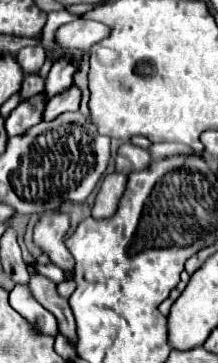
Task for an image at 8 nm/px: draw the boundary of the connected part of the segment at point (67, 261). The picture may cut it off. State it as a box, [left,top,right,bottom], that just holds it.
[33,214,75,272]

